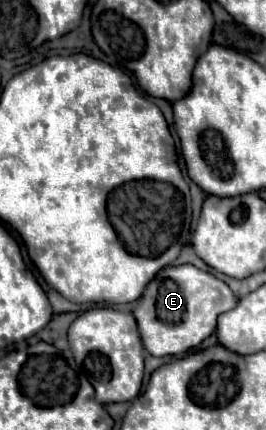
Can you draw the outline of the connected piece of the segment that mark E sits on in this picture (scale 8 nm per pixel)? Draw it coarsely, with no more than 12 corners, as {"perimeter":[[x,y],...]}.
{"perimeter":[[195,265],[165,267],[133,315],[155,357],[215,333],[237,297]]}

